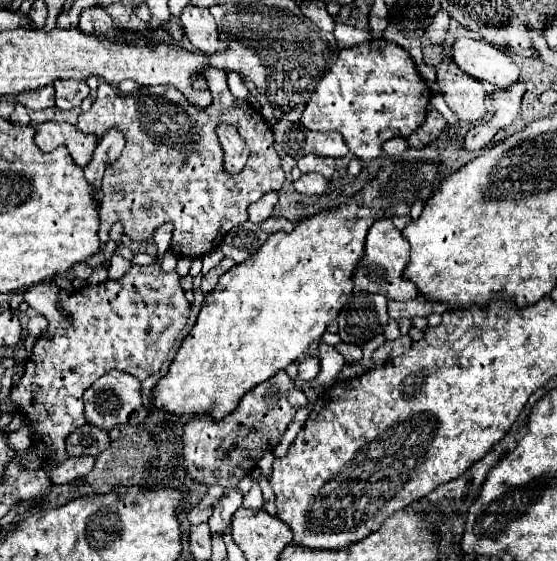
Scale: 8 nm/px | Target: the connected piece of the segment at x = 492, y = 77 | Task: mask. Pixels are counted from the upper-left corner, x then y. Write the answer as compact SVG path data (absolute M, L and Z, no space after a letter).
M455 39L451 47L451 59L467 75L495 83L497 87L509 87L521 77L519 67L501 49L479 39Z

